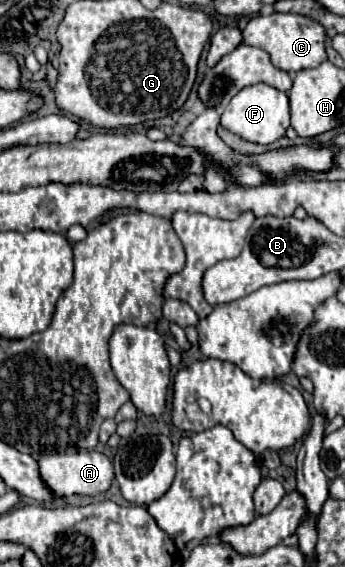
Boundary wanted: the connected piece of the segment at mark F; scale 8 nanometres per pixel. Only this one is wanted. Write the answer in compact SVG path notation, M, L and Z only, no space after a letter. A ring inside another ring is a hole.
M267 84L247 86L237 92L227 104L225 112L221 114L221 126L247 142L271 144L277 138L285 136L285 130L289 128L289 98L285 92L279 92Z

